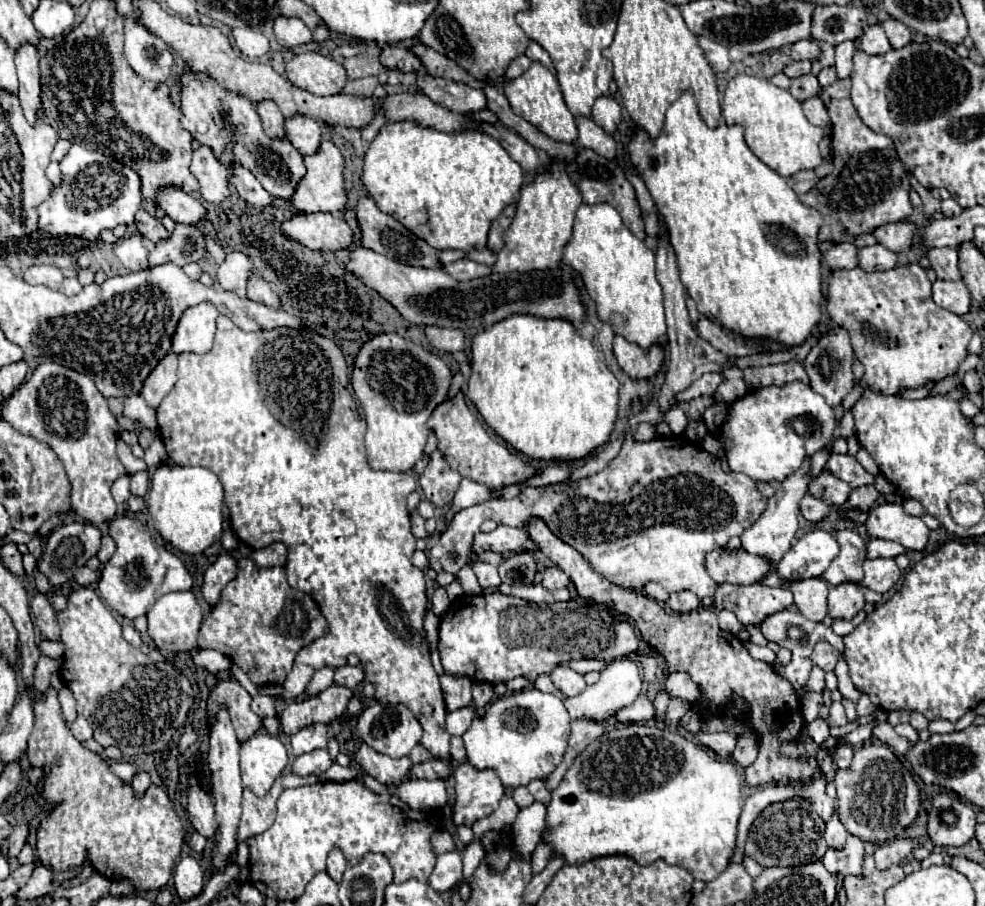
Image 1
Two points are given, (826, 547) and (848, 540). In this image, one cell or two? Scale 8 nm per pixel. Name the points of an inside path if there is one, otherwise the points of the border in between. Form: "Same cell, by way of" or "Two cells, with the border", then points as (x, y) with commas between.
Two cells, with the border (822, 576), (822, 573), (828, 569), (830, 563), (834, 561), (840, 552), (840, 546), (834, 539), (833, 533)

